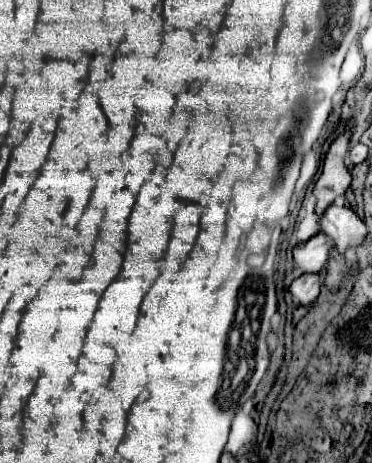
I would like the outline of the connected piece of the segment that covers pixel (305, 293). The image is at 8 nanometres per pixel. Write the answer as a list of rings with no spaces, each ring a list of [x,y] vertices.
[[[303,274],[303,276],[293,280],[293,284],[289,286],[289,292],[293,294],[295,302],[307,306],[307,304],[313,304],[317,300],[319,288],[321,288],[319,274]]]

